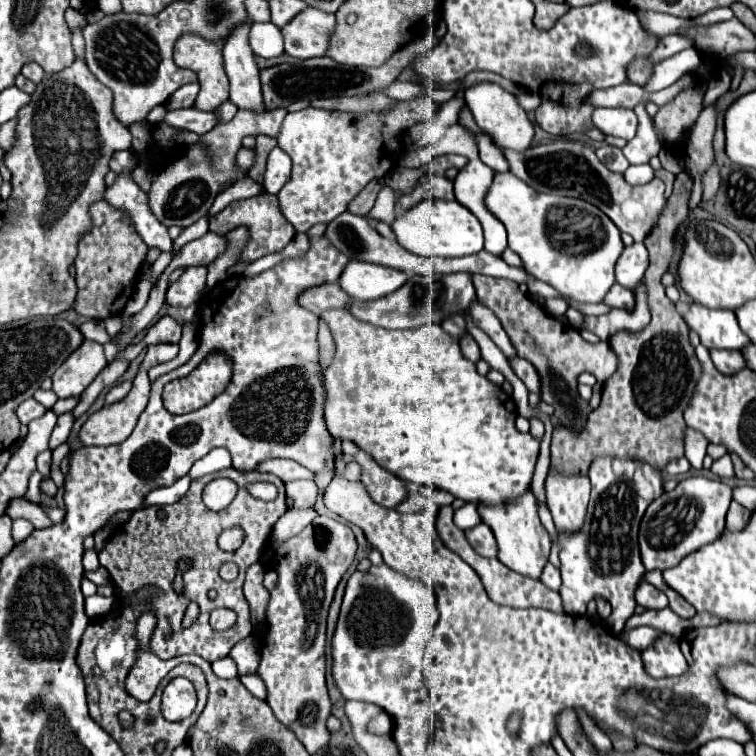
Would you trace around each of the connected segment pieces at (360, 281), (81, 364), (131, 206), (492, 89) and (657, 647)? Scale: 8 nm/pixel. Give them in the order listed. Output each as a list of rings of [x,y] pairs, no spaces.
[[[349,261],[339,279],[339,285],[349,297],[359,301],[369,301],[397,291],[405,281],[407,273],[403,271],[373,263]]]
[[[85,339],[53,373],[53,391],[57,397],[79,397],[105,365],[103,345]]]
[[[121,173],[117,177],[117,181],[105,191],[105,201],[113,207],[123,207],[131,215],[135,229],[149,247],[159,247],[161,251],[173,249],[173,241],[167,233],[167,227],[163,227],[161,221],[153,215],[147,193],[131,181],[129,173]]]
[[[477,83],[465,91],[465,103],[473,113],[475,123],[493,139],[493,143],[499,149],[513,149],[513,151],[525,151],[531,147],[535,129],[529,121],[527,113],[519,107],[517,99],[499,87],[497,83]]]
[[[661,633],[653,645],[649,645],[643,653],[643,667],[651,677],[675,677],[681,671],[687,671],[687,661],[679,649],[679,639]]]

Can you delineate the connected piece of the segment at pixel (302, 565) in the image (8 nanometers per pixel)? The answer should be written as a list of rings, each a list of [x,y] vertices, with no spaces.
[[[317,515],[299,535],[279,545],[277,553],[265,563],[279,573],[279,583],[271,591],[267,607],[267,629],[263,631],[257,675],[267,687],[267,705],[295,733],[309,755],[331,741],[331,731],[325,725],[331,715],[331,699],[325,685],[327,611],[343,573],[353,563],[355,551],[355,535],[347,525],[327,515]]]

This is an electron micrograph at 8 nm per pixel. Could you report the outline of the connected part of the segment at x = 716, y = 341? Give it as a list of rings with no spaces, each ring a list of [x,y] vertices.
[[[693,303],[685,313],[685,321],[699,333],[699,339],[707,349],[741,351],[751,343],[751,339],[741,331],[733,311],[707,309],[699,303]]]

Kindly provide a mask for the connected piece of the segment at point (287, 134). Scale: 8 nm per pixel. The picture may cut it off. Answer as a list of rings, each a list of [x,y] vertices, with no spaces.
[[[429,95],[401,101],[377,117],[329,113],[313,107],[289,113],[277,137],[279,147],[293,159],[291,179],[277,195],[285,219],[301,233],[317,223],[335,219],[369,181],[381,179],[397,165],[401,133],[415,123],[431,121],[435,113],[437,105]]]

